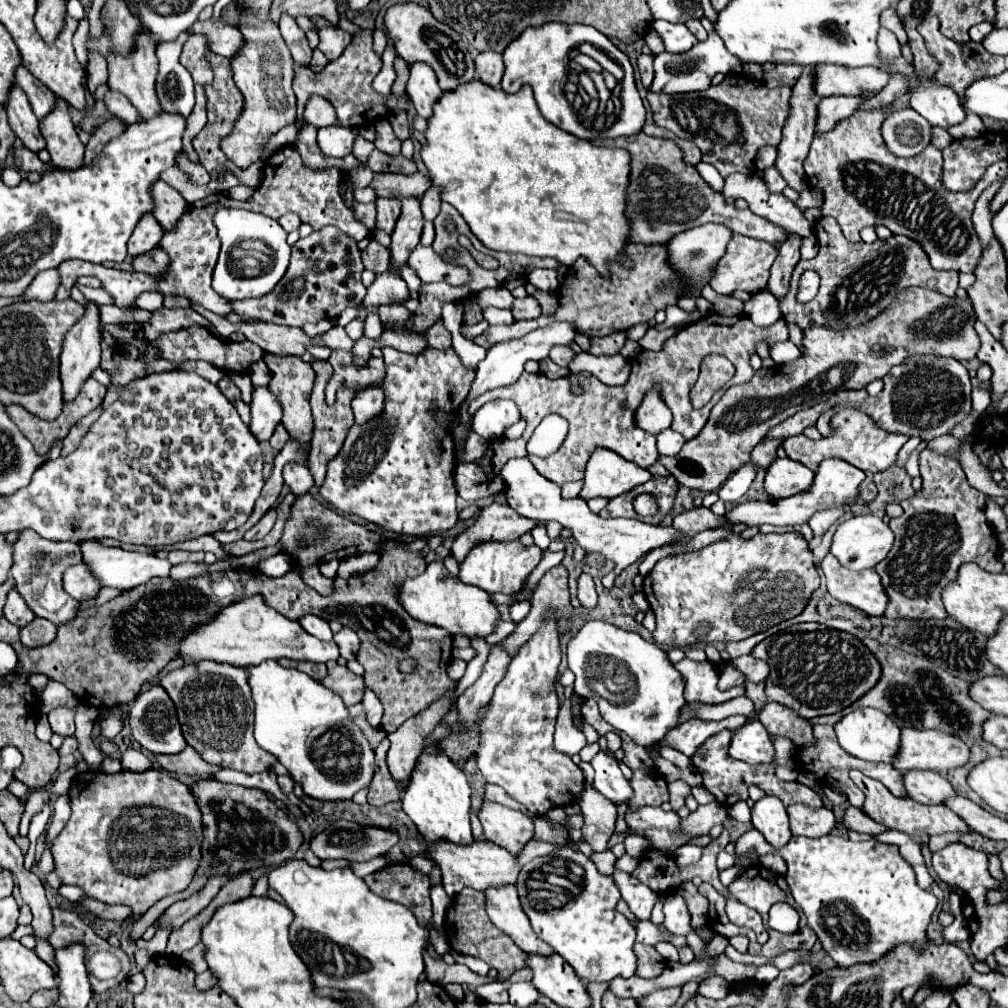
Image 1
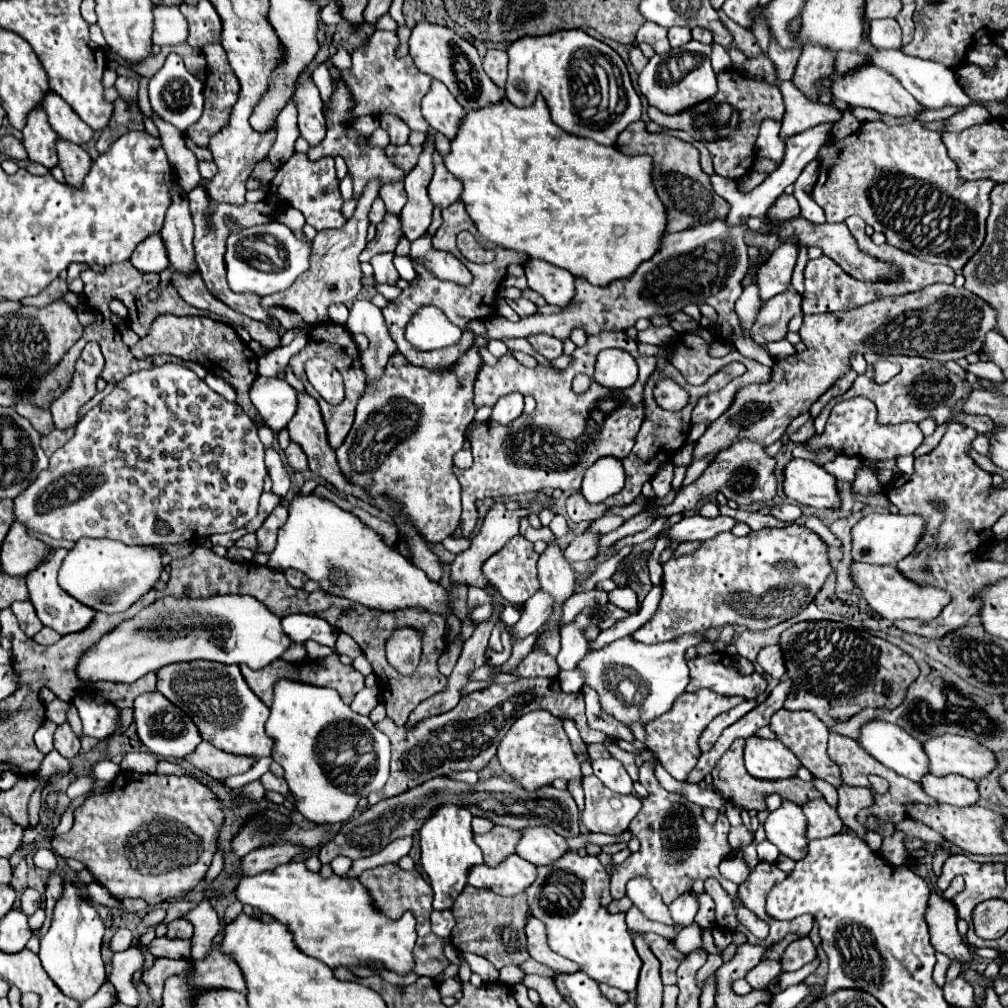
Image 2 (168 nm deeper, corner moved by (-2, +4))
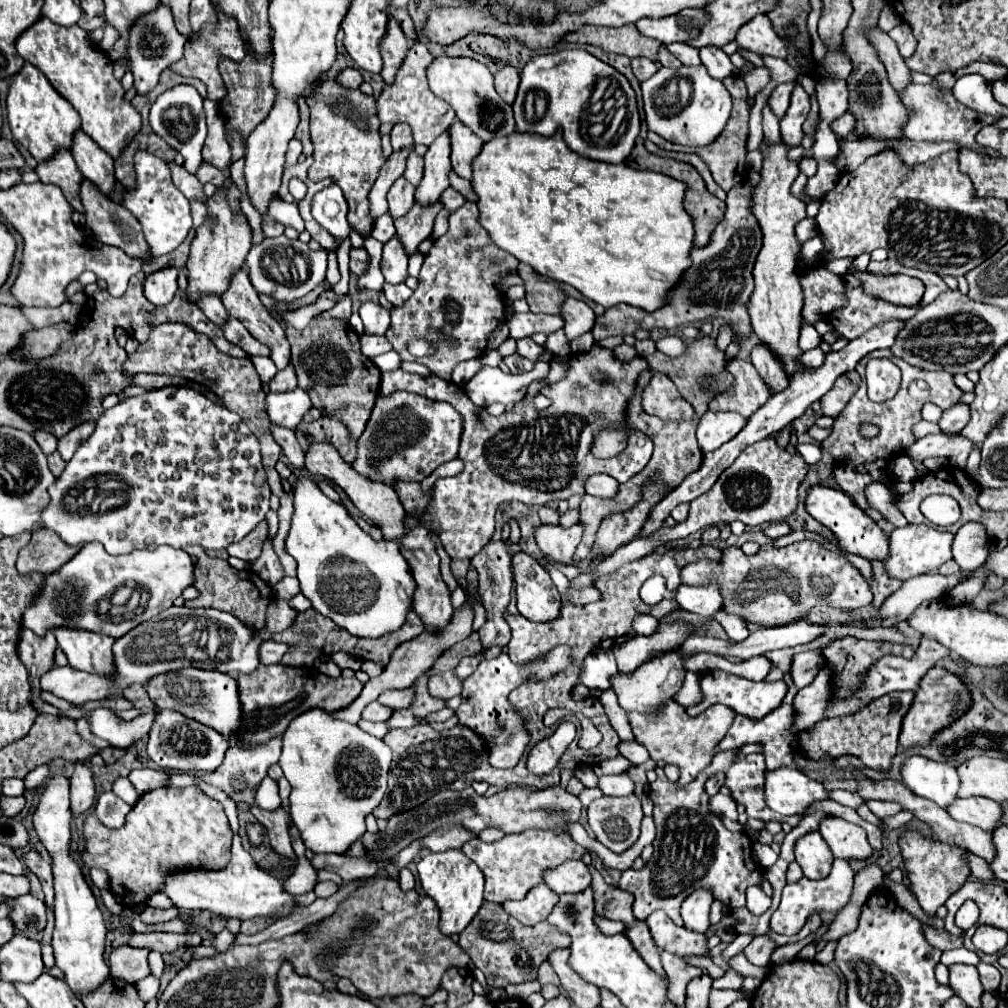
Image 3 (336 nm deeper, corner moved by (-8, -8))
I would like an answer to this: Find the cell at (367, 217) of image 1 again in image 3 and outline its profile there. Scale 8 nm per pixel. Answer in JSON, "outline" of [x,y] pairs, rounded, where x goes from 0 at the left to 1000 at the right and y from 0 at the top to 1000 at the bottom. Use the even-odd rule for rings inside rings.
{"outline":[[[385,211],[379,213],[379,215],[371,221],[369,235],[375,237],[375,239],[379,239],[379,241],[383,241],[383,239],[387,239],[387,237],[391,235],[391,217],[389,217]]]}

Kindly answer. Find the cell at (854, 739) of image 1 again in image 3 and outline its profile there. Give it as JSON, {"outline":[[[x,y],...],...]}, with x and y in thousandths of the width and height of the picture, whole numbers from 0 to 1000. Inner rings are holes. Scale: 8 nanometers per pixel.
{"outline":[[[905,749],[897,753],[893,769],[903,785],[931,797],[933,801],[940,801],[948,793],[950,769],[940,757]]]}

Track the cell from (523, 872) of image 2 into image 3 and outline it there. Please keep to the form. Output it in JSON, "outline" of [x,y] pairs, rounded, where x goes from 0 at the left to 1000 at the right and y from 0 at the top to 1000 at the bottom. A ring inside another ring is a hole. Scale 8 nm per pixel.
{"outline":[[[534,876],[528,880],[518,894],[500,894],[498,900],[502,902],[504,908],[512,910],[520,918],[530,918],[534,914],[540,914],[542,908],[546,906],[546,900],[554,896],[554,888],[542,880],[542,876]]]}

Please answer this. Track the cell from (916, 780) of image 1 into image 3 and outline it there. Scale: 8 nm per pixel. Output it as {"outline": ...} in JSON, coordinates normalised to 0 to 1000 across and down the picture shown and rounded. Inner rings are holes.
{"outline":[[[950,791],[938,805],[948,814],[968,818],[976,824],[984,824],[990,818],[990,813],[994,809],[992,797],[986,797],[978,791],[960,791],[960,793]]]}

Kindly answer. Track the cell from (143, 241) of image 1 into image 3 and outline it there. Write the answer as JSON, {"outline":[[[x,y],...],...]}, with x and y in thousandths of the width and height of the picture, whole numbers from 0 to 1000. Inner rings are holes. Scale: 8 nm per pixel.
{"outline":[[[163,265],[155,271],[145,273],[143,277],[143,293],[153,303],[165,303],[175,293],[175,265]]]}

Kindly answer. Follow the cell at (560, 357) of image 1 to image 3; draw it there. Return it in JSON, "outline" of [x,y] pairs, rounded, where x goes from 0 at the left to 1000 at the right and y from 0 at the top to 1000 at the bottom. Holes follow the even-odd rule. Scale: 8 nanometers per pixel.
{"outline":[[[516,336],[512,350],[516,350],[518,354],[522,354],[522,356],[526,356],[526,358],[534,358],[540,348],[542,348],[542,346],[540,346],[538,342],[530,340],[528,336]]]}

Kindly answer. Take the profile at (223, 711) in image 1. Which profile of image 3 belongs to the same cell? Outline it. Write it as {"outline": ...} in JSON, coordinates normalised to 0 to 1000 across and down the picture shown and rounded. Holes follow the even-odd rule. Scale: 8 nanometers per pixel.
{"outline":[[[187,662],[187,664],[171,666],[171,668],[149,674],[147,689],[157,703],[171,703],[181,709],[187,709],[188,713],[194,713],[196,717],[202,717],[204,721],[214,723],[230,739],[240,739],[238,723],[242,715],[240,711],[242,705],[240,705],[238,688],[236,688],[236,676],[232,672],[218,666],[202,666],[202,664]]]}

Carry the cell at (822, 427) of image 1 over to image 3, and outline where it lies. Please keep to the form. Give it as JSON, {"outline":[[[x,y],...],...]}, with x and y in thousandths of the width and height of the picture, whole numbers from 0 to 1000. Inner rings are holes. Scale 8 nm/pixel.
{"outline":[[[879,348],[879,354],[887,358],[895,366],[895,384],[891,392],[885,398],[879,400],[867,400],[859,392],[859,380],[857,380],[857,370],[859,370],[859,360],[861,356],[855,356],[849,362],[849,368],[855,372],[855,382],[849,388],[849,392],[843,396],[839,406],[827,416],[827,422],[823,426],[823,432],[813,439],[819,449],[823,449],[831,459],[835,461],[859,461],[865,457],[871,457],[875,453],[883,453],[889,445],[893,443],[903,443],[907,439],[907,430],[905,424],[915,416],[915,402],[917,400],[929,400],[935,406],[942,406],[952,400],[956,388],[946,380],[946,372],[940,368],[917,368],[905,362],[899,362],[897,358],[889,356],[883,348]],[[855,422],[869,422],[873,428],[869,434],[855,434],[853,424]]]}

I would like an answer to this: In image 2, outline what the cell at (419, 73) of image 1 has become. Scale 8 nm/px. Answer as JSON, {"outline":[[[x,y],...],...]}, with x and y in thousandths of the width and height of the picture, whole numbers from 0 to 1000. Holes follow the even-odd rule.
{"outline":[[[429,80],[425,94],[419,98],[419,114],[431,130],[448,140],[452,136],[452,126],[456,126],[456,118],[460,118],[460,108],[440,82]]]}

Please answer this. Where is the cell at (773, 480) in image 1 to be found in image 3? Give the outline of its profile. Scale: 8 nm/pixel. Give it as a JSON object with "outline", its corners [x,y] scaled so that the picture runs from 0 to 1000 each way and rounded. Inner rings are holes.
{"outline":[[[806,481],[800,487],[800,499],[798,499],[800,507],[813,517],[815,521],[819,521],[831,535],[831,543],[835,543],[837,547],[849,549],[857,555],[877,555],[879,553],[879,543],[881,543],[881,533],[875,529],[875,525],[853,505],[845,499],[845,495],[827,485],[827,483],[819,483],[819,481]]]}

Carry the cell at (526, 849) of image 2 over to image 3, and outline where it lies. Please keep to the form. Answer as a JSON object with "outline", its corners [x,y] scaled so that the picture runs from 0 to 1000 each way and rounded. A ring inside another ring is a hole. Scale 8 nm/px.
{"outline":[[[562,852],[558,858],[540,864],[540,876],[550,886],[573,886],[585,878],[587,870],[575,852]]]}

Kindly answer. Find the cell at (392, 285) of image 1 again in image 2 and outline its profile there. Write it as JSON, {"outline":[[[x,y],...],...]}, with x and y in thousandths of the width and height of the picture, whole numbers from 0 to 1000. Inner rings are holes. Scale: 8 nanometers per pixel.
{"outline":[[[391,251],[373,253],[373,255],[367,257],[367,261],[369,261],[369,265],[371,265],[371,277],[373,277],[375,283],[377,283],[377,281],[391,283],[391,281],[395,279],[397,273],[395,273],[395,269],[393,269],[389,257],[391,257]]]}

